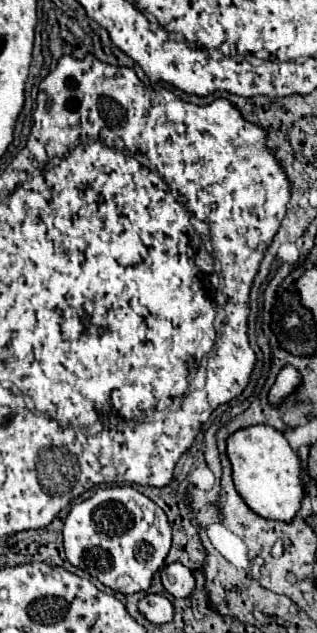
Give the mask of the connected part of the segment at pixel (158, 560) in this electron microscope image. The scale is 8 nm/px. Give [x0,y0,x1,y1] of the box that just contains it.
[64,486,172,594]

